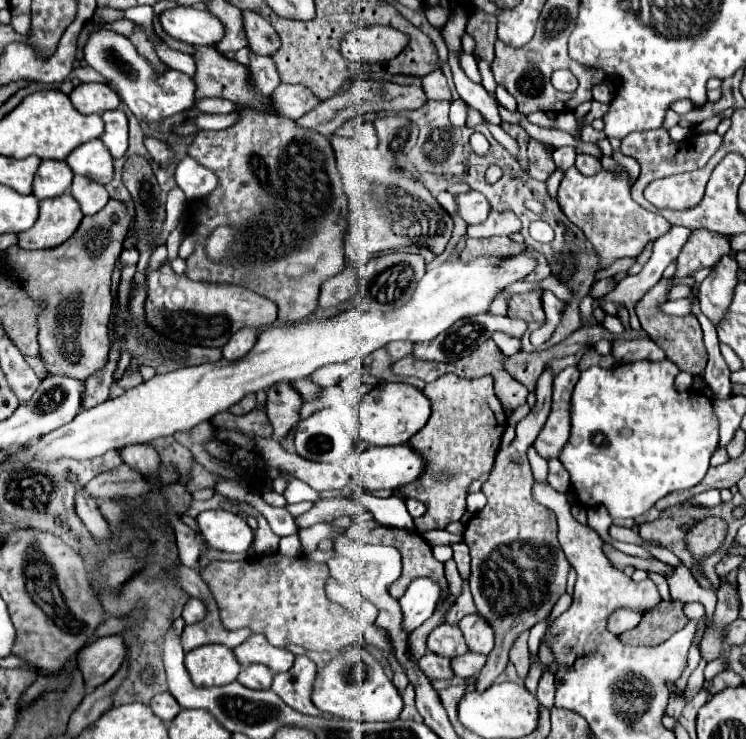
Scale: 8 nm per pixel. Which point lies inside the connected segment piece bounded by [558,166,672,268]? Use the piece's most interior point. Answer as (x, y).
(601, 206)

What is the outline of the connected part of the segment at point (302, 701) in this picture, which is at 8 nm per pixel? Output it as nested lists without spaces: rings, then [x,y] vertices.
[[[296,656],[292,670],[274,676],[272,690],[288,706],[300,710],[302,714],[326,716],[320,710],[316,710],[316,706],[312,704],[312,698],[310,698],[314,682],[316,682],[316,672],[318,672],[318,668],[308,656]]]

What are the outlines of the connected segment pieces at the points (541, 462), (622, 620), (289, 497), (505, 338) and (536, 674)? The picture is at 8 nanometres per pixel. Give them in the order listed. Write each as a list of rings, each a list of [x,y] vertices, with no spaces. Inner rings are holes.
[[[534,448],[528,450],[528,460],[530,460],[530,466],[534,470],[534,480],[546,480],[546,474],[548,474],[548,464],[542,456],[538,456],[534,452]]]
[[[620,610],[620,612],[612,614],[610,624],[608,624],[608,630],[612,630],[612,634],[614,634],[614,632],[616,632],[616,634],[622,634],[622,632],[626,632],[626,630],[636,628],[638,622],[640,622],[640,618],[642,618],[642,616],[636,614],[634,610]]]
[[[292,478],[292,480],[288,482],[288,488],[286,488],[286,492],[284,492],[283,495],[288,504],[296,504],[296,502],[302,502],[302,500],[312,500],[312,502],[316,502],[316,500],[320,498],[320,494],[318,494],[316,490],[312,490],[308,484],[300,482],[298,478]]]
[[[504,332],[496,334],[494,338],[496,338],[496,344],[498,344],[504,352],[520,352],[520,350],[522,350],[522,342],[520,342],[520,338],[512,338],[512,336],[504,334]]]
[[[540,662],[538,664],[534,664],[534,666],[530,666],[530,672],[528,672],[528,678],[526,678],[526,688],[532,692],[532,694],[536,694],[536,688],[538,688],[538,680],[540,680],[540,676],[542,676],[542,666],[540,666]]]

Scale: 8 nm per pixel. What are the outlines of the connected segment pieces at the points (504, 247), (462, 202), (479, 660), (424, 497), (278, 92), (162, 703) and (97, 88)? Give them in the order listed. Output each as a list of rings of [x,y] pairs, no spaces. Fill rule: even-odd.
[[[493,236],[489,238],[468,238],[464,252],[460,254],[462,262],[472,262],[480,256],[516,256],[524,251],[527,244],[516,244],[508,236]]]
[[[476,190],[458,194],[456,206],[458,206],[458,216],[468,224],[484,222],[488,218],[488,212],[490,212],[490,204],[488,204],[486,196],[476,192]]]
[[[466,652],[464,656],[452,658],[452,670],[460,678],[470,678],[470,676],[474,676],[474,674],[478,674],[482,670],[484,662],[486,662],[486,656],[484,654]]]
[[[444,374],[424,386],[422,392],[432,404],[432,416],[408,444],[426,446],[426,468],[416,482],[398,488],[406,498],[416,498],[428,506],[428,514],[414,520],[418,532],[442,530],[450,522],[460,520],[466,512],[466,490],[470,482],[494,466],[506,430],[506,414],[494,396],[492,384],[492,376],[460,378],[456,374]]]
[[[284,82],[270,94],[270,98],[272,98],[270,108],[274,110],[274,114],[292,120],[298,120],[320,102],[308,88],[300,84],[284,84]]]
[[[162,692],[162,694],[156,694],[152,700],[150,700],[150,708],[152,712],[164,720],[164,722],[170,722],[176,718],[176,714],[180,712],[180,704],[172,698],[172,694],[168,692]]]
[[[80,84],[72,90],[70,100],[82,114],[102,114],[118,108],[118,94],[108,84]]]

